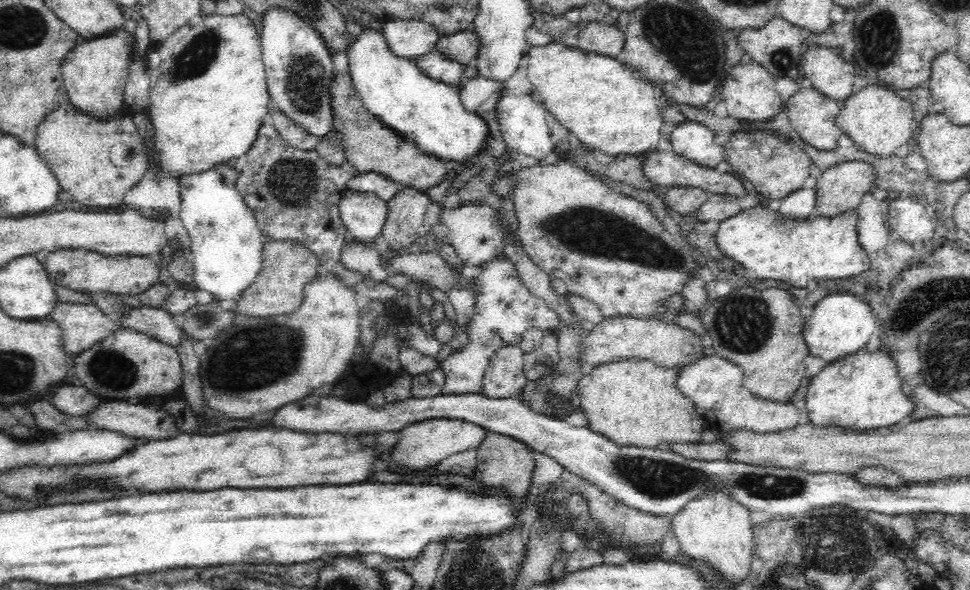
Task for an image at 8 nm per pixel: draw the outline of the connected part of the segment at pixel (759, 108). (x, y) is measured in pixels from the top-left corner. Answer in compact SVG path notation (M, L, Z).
M751 62L733 66L723 80L721 98L726 102L728 114L738 120L746 122L764 122L772 120L785 108L785 103L778 94L775 77L760 64Z

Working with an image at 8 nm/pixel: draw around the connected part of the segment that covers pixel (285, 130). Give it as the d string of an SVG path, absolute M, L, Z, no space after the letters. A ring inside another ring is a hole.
M276 109L269 110L268 119L273 123L278 134L290 147L303 151L311 151L316 148L316 145L321 139L308 134L302 127L299 127L293 120L290 120L283 112L276 111Z

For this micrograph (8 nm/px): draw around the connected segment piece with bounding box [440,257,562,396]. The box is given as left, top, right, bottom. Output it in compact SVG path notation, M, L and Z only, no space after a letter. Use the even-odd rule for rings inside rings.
M496 258L480 267L481 273L470 280L471 290L476 295L476 306L466 328L469 343L460 352L449 354L440 363L445 375L441 391L443 395L483 394L483 378L494 351L501 346L518 343L524 332L530 328L539 328L545 332L562 328L557 314L541 298L529 293L512 260Z

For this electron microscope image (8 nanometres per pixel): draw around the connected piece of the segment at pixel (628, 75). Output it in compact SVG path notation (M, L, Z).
M548 43L544 47L529 47L527 82L534 86L536 98L548 112L552 112L562 126L574 132L586 146L600 150L602 154L616 157L619 154L636 155L647 153L659 143L662 114L650 84L636 80L634 72L614 58L602 56L581 49L566 48L564 44Z

